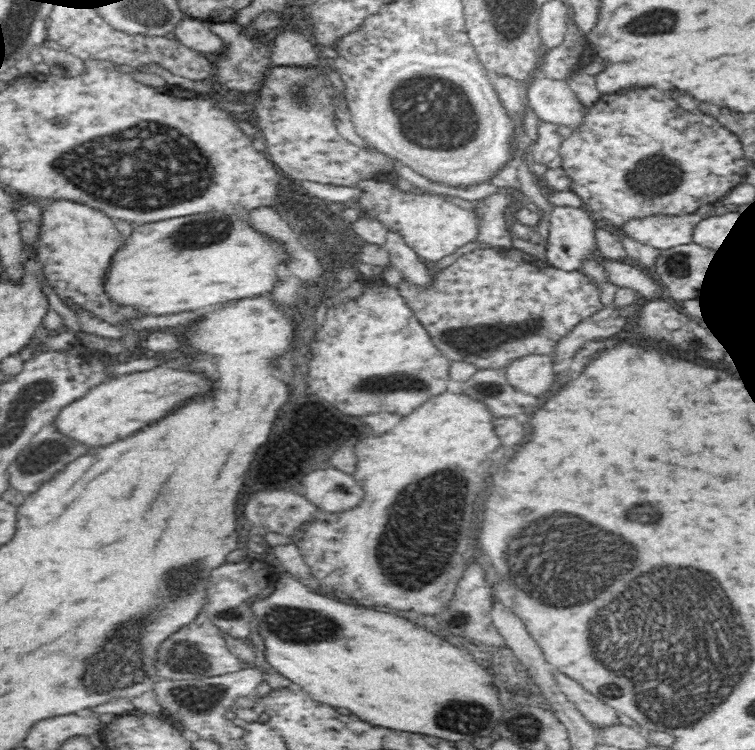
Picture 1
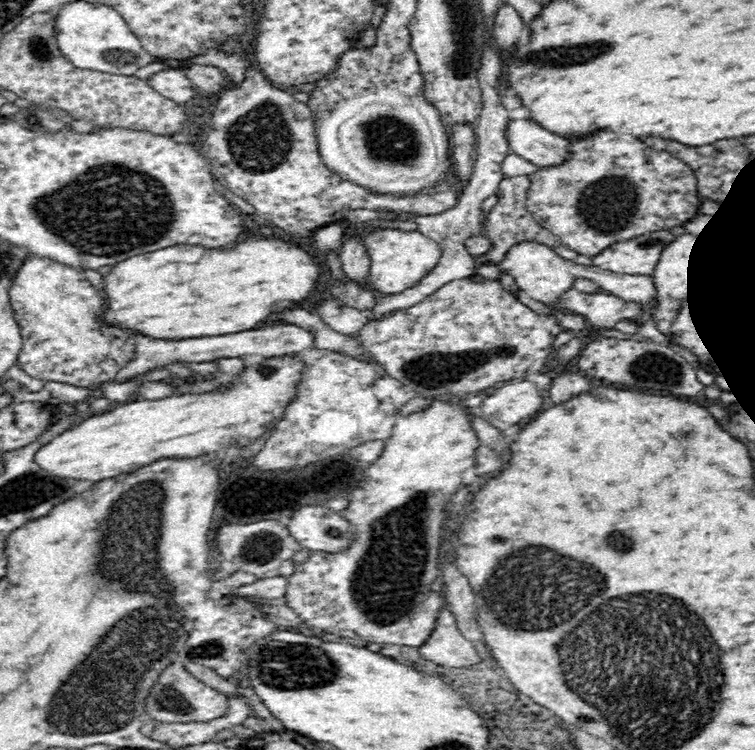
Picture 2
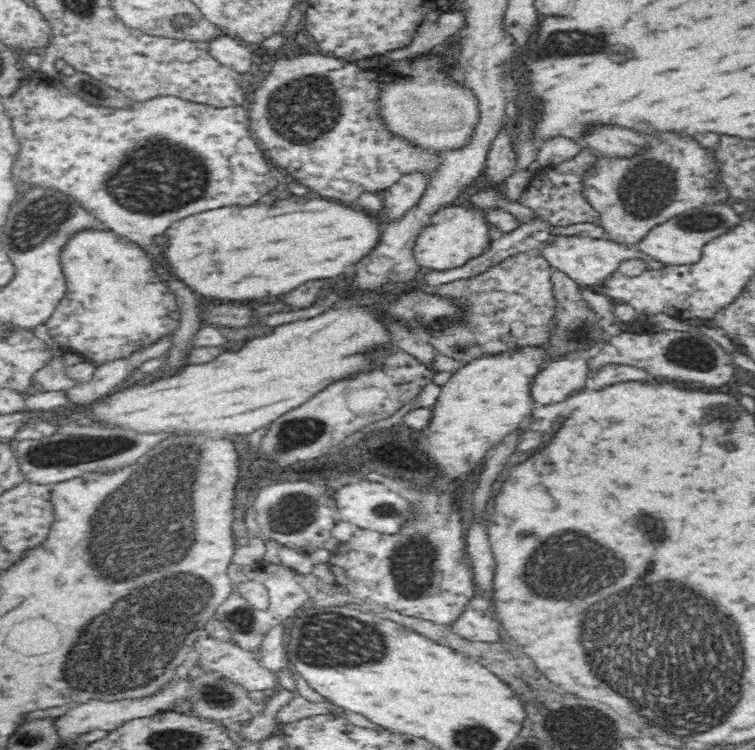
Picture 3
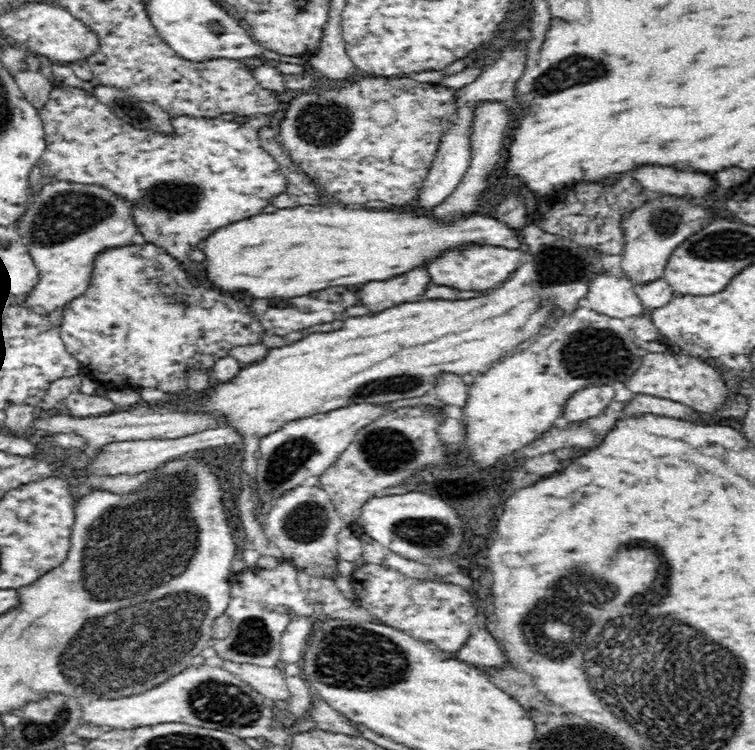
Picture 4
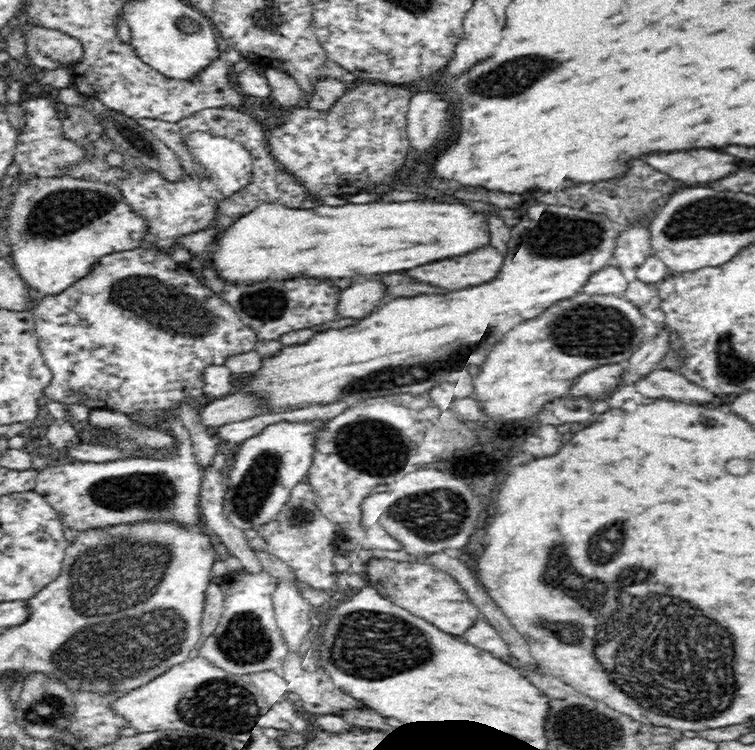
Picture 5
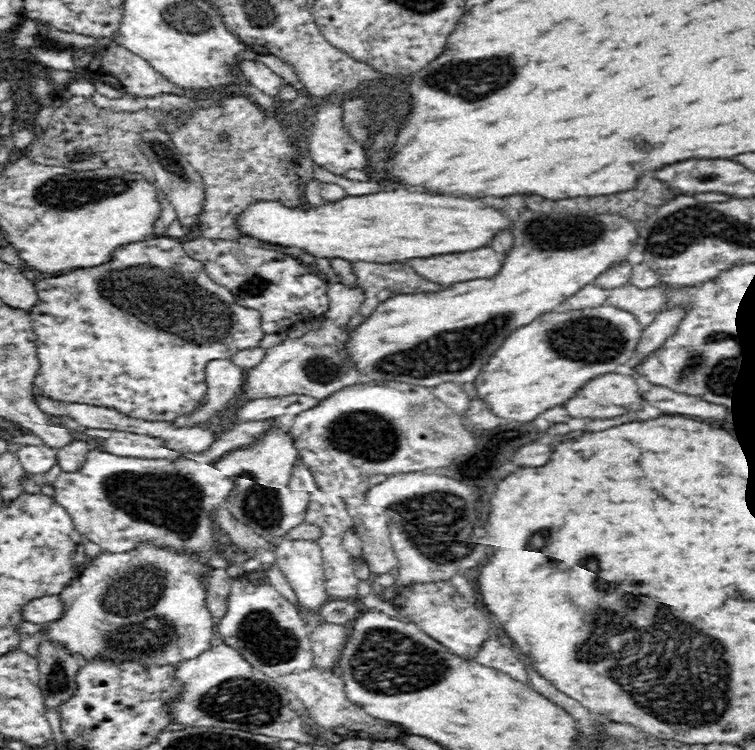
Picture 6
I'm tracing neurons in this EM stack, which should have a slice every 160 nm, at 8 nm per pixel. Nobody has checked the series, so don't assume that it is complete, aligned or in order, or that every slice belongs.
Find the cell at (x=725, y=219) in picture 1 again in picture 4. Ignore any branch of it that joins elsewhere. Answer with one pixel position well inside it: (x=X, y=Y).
(x=722, y=330)

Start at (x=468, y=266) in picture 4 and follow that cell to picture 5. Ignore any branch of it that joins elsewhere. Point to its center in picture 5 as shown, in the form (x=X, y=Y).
(x=458, y=274)

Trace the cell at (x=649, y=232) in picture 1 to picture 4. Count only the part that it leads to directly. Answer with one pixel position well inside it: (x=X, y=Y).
(x=706, y=265)

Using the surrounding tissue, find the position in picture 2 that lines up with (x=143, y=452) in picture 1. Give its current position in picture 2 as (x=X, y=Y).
(x=111, y=491)

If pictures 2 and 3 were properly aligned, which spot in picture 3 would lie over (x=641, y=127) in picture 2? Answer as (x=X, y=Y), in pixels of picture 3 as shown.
(x=685, y=106)

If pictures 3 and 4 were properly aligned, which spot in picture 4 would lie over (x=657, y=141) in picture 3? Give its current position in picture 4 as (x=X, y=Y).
(x=678, y=163)

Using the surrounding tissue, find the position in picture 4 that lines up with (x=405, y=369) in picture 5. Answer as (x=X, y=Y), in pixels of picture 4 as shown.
(x=424, y=375)

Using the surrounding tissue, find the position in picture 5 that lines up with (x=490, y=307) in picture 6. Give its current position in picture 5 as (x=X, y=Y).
(x=506, y=302)

